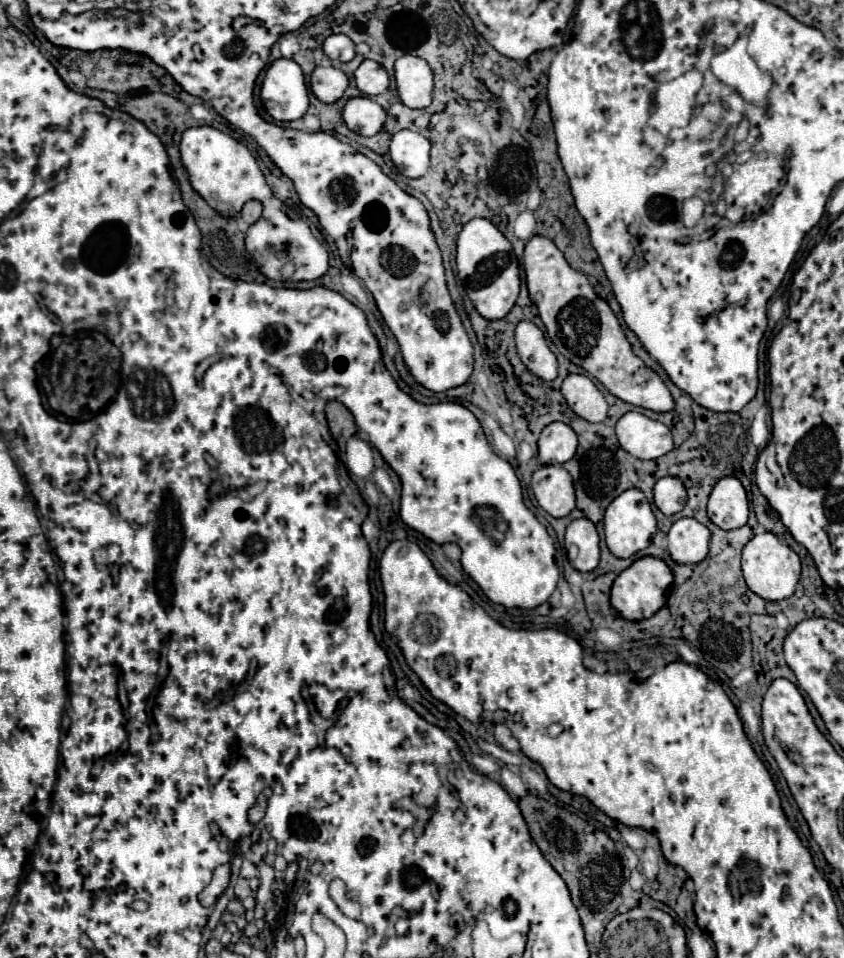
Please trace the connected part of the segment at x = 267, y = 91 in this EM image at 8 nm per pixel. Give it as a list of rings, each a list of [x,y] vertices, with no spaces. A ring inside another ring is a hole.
[[[287,58],[275,60],[267,68],[261,86],[261,100],[267,114],[277,122],[301,118],[309,108],[309,90],[299,64]]]

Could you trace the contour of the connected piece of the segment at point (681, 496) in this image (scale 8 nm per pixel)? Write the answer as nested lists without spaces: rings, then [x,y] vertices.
[[[665,476],[665,478],[657,480],[653,492],[655,492],[655,506],[665,516],[679,512],[687,502],[687,490],[685,490],[683,482],[675,476]]]

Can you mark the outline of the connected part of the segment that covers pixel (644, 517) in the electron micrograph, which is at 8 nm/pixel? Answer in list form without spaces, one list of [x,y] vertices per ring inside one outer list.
[[[629,488],[623,494],[619,494],[605,512],[605,542],[611,550],[611,554],[615,554],[617,558],[629,558],[629,556],[641,552],[643,548],[647,548],[651,544],[651,538],[655,532],[657,532],[655,514],[653,514],[645,494],[639,488]]]

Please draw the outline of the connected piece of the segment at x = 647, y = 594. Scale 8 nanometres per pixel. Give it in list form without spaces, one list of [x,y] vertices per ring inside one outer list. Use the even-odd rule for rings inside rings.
[[[643,556],[615,578],[611,588],[611,606],[627,620],[651,618],[651,614],[655,614],[667,602],[667,592],[671,584],[673,584],[671,568],[655,556]]]

